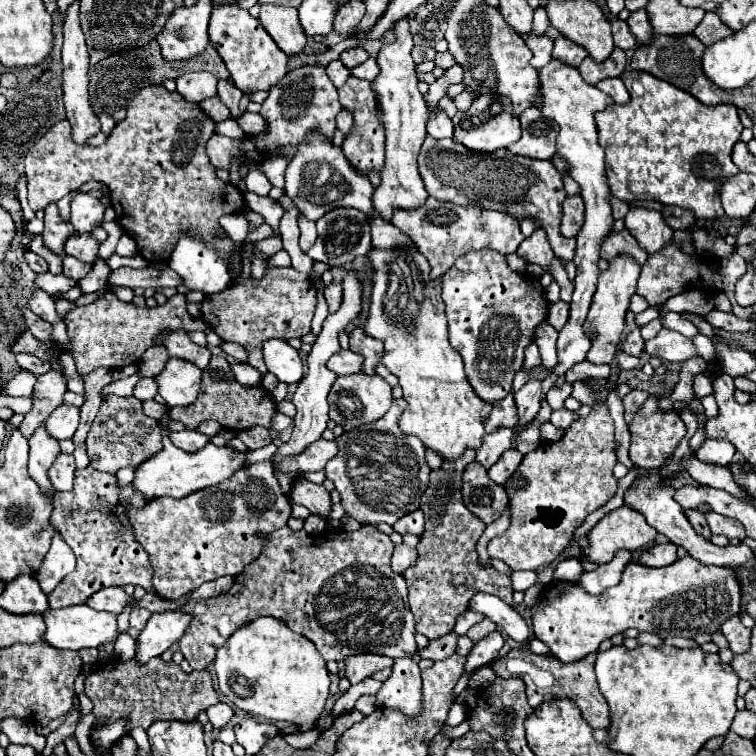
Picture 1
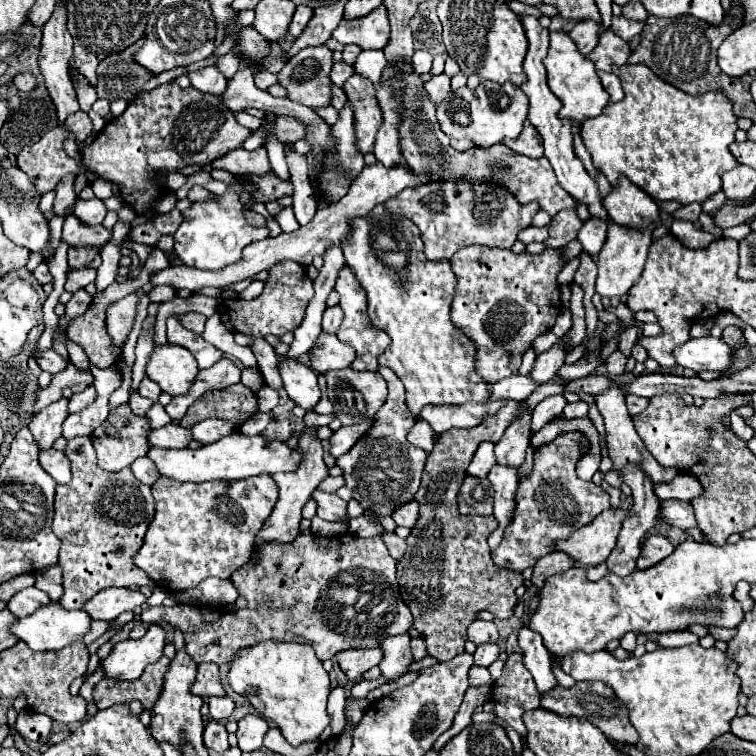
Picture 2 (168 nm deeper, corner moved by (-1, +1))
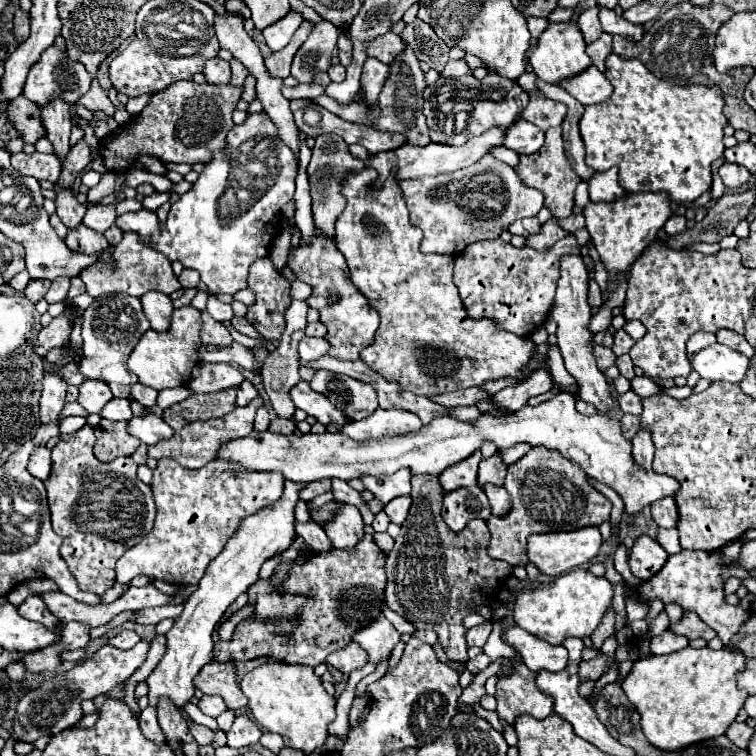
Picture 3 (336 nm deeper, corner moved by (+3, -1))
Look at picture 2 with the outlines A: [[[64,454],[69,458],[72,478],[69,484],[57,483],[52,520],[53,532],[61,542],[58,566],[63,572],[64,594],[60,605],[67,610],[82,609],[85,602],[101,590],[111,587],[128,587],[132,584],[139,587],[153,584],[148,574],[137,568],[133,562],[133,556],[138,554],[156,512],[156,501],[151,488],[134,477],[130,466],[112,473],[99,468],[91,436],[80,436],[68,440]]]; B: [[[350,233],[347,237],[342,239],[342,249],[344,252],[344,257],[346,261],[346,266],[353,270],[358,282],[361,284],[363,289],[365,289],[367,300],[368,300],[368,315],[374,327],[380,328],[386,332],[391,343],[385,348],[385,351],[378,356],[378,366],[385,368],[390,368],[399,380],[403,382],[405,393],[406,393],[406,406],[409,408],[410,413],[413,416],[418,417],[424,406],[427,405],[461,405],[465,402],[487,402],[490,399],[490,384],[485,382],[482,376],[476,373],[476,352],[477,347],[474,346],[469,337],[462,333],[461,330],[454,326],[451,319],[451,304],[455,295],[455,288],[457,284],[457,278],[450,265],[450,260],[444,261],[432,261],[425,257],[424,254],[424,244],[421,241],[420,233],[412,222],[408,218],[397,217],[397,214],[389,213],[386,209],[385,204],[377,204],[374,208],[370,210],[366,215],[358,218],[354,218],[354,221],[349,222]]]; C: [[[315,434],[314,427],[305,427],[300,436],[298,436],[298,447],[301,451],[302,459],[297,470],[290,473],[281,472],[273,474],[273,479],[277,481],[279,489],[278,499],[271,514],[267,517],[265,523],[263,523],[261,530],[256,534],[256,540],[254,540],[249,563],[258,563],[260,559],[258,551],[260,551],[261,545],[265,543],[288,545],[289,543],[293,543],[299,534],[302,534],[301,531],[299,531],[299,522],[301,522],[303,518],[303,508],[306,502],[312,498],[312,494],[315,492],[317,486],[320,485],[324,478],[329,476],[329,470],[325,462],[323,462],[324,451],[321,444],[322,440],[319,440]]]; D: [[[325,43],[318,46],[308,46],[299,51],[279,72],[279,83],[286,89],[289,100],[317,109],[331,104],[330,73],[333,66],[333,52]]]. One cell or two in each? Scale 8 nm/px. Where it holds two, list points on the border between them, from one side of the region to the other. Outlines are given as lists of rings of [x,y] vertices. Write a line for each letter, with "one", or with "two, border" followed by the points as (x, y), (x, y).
A: one
B: one
C: one
D: one

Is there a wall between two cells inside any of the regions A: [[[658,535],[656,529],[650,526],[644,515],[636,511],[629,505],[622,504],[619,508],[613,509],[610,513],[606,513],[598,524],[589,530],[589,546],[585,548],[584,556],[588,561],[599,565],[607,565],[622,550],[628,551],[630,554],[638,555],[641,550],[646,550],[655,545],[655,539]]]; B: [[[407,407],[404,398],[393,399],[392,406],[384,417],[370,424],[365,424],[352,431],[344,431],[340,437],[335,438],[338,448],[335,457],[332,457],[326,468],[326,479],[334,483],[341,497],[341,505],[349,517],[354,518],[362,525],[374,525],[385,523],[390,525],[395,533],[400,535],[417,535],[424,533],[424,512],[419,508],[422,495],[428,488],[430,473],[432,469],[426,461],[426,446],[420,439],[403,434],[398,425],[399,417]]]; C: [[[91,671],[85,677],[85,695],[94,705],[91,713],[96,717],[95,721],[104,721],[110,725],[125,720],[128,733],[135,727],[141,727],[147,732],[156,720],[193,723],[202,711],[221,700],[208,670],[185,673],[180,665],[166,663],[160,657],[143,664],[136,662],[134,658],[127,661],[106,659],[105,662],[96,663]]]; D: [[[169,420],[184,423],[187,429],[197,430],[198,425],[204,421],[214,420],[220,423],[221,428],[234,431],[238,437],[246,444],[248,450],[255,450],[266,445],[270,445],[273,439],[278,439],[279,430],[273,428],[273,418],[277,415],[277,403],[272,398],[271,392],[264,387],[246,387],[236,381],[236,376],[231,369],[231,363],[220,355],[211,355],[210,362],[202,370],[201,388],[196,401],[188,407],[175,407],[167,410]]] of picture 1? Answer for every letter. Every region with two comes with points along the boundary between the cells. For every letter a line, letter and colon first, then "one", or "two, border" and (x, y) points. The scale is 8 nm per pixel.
A: one
B: two, border (419, 508), (404, 514), (391, 526)
C: one
D: two, border (236, 433), (243, 428), (259, 425), (268, 431), (272, 440)

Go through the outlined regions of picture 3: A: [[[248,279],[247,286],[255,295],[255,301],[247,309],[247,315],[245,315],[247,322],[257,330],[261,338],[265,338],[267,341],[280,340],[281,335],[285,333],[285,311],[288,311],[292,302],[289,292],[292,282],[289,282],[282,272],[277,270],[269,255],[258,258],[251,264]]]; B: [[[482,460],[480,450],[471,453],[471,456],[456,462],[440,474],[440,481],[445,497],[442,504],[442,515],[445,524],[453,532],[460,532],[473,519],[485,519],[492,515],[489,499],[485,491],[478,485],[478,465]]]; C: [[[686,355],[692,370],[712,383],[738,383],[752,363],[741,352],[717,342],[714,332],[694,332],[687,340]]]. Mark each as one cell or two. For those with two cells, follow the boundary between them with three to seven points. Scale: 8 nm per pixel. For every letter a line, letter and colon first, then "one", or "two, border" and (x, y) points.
A: one
B: two, border (477, 485), (457, 487), (445, 493)
C: two, border (715, 341), (694, 352), (689, 358)

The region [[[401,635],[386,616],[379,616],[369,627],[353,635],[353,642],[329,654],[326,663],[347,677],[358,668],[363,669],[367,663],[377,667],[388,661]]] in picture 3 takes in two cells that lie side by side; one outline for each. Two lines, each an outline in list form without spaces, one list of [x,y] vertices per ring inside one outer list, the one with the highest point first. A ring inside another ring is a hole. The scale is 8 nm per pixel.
[[[382,615],[369,624],[369,627],[353,635],[353,640],[366,650],[370,663],[377,667],[378,664],[388,661],[401,635],[387,617]]]
[[[353,641],[347,644],[345,648],[329,654],[326,663],[337,668],[337,670],[340,670],[348,677],[352,672],[358,670],[358,668],[363,669],[367,663],[370,663],[370,660],[368,655],[366,655],[366,650]]]

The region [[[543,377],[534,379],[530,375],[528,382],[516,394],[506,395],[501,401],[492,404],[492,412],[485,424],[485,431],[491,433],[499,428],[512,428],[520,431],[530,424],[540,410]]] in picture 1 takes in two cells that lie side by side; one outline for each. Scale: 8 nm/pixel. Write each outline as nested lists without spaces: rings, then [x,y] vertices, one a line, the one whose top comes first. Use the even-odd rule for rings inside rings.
[[[530,375],[528,382],[522,386],[518,393],[513,394],[517,408],[517,431],[530,424],[534,420],[535,415],[540,410],[541,400],[544,398],[542,393],[543,377],[539,376],[534,379],[534,375]]]
[[[513,394],[506,395],[506,398],[501,401],[496,401],[492,404],[492,412],[485,424],[485,431],[491,433],[492,431],[499,430],[499,428],[512,428],[517,431],[517,418],[516,402]]]

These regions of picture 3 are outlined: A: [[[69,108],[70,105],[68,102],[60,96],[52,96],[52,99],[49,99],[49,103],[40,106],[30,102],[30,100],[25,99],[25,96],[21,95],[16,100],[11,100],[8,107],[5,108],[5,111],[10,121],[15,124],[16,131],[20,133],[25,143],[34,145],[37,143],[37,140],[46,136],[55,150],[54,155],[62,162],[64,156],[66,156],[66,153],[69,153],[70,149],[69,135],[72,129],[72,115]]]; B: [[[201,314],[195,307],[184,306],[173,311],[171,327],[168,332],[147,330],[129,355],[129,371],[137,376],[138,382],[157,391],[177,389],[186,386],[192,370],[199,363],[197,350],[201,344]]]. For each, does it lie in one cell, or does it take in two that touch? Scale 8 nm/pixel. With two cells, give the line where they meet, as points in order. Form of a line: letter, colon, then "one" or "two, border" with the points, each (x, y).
A: two, border (40, 106), (40, 121), (46, 135)
B: one

